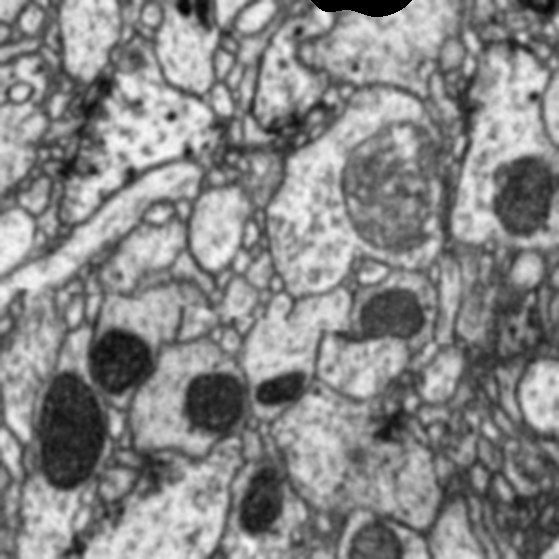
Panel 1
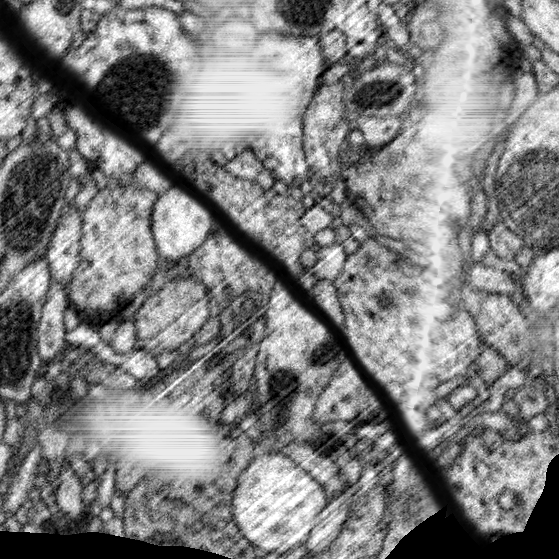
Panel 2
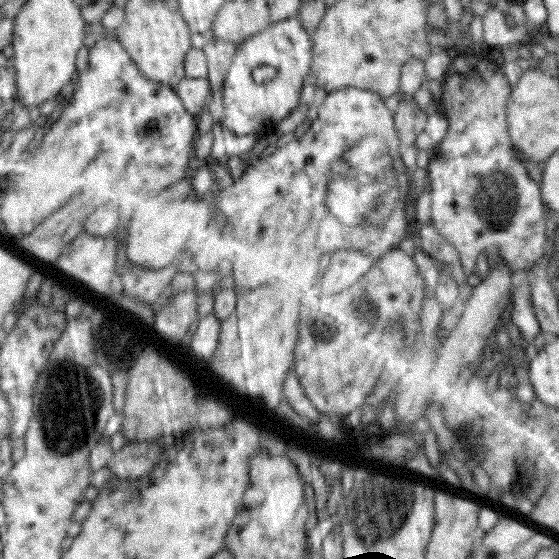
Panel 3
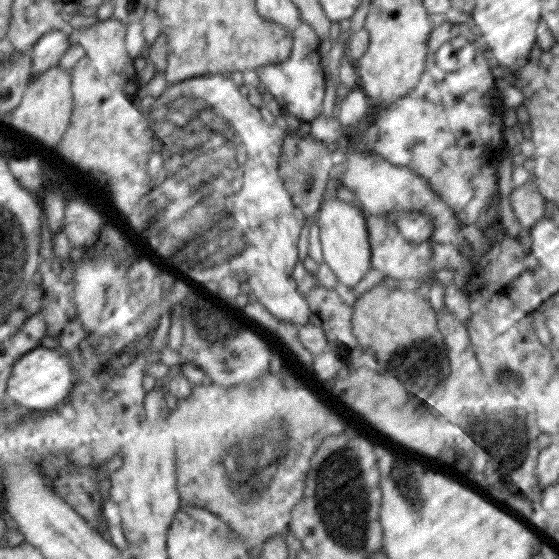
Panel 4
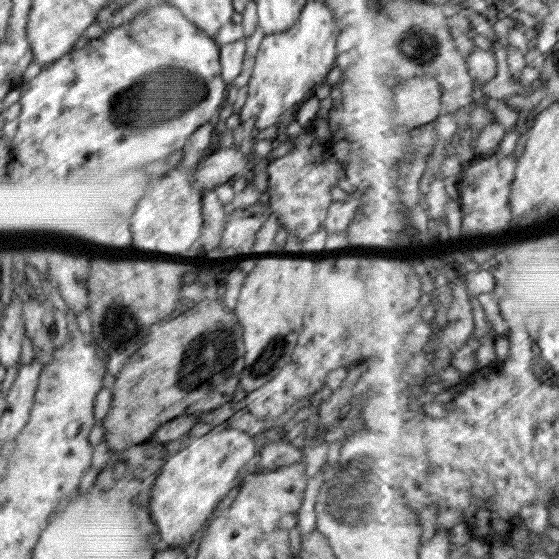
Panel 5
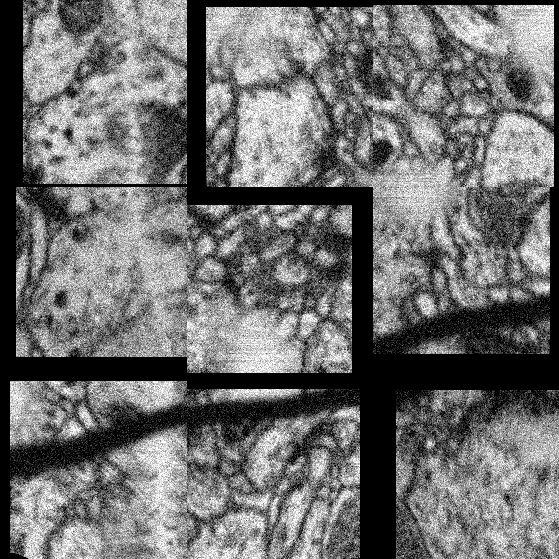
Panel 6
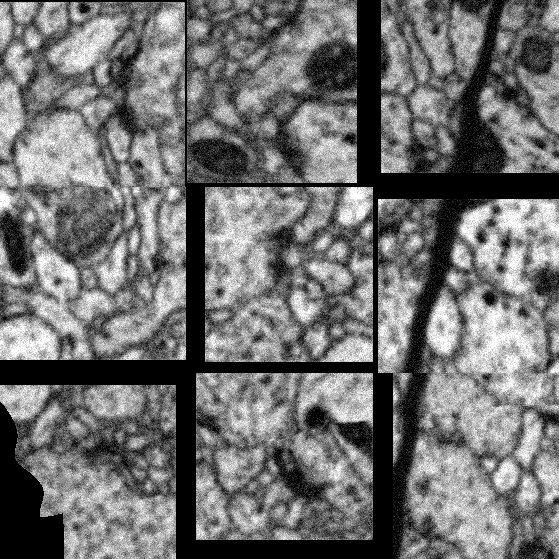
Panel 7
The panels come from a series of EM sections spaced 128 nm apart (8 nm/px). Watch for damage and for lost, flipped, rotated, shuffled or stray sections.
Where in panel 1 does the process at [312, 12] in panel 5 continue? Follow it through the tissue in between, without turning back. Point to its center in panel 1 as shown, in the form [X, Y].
[285, 91]

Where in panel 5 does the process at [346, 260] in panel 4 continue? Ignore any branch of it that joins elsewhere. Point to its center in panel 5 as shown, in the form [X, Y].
[167, 219]

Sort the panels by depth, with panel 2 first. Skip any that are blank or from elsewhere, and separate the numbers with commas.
2, 7, 6, 5, 3, 1, 4

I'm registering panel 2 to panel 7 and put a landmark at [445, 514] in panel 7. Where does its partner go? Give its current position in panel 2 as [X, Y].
[192, 408]

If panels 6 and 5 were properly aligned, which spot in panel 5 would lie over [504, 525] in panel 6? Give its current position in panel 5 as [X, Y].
[496, 478]

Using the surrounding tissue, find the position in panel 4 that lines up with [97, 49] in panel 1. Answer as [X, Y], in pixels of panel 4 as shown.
[503, 46]

